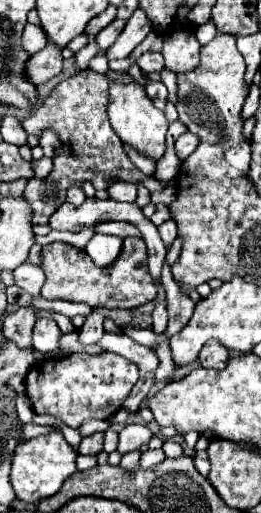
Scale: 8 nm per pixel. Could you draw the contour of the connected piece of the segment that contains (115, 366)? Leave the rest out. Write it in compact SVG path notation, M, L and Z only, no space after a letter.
M70 354L64 358L46 358L26 374L26 396L36 414L60 418L70 428L80 428L88 418L108 420L120 410L126 396L138 380L136 364L118 354Z

